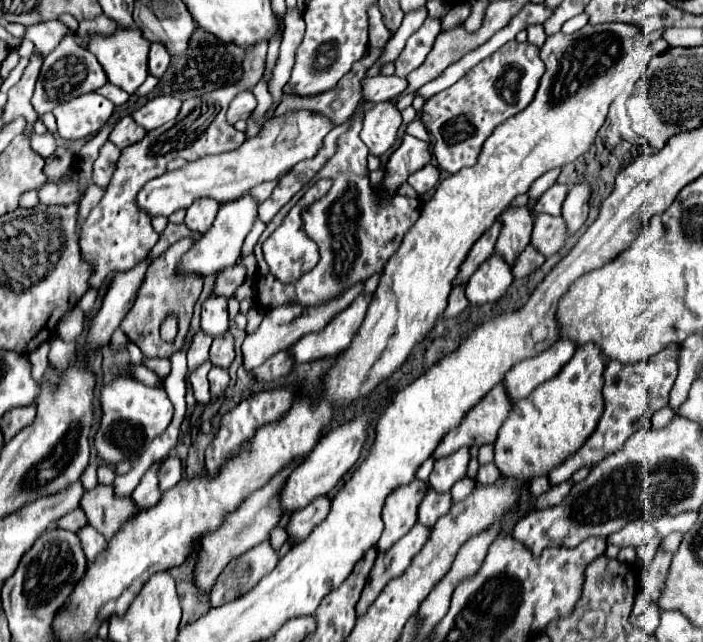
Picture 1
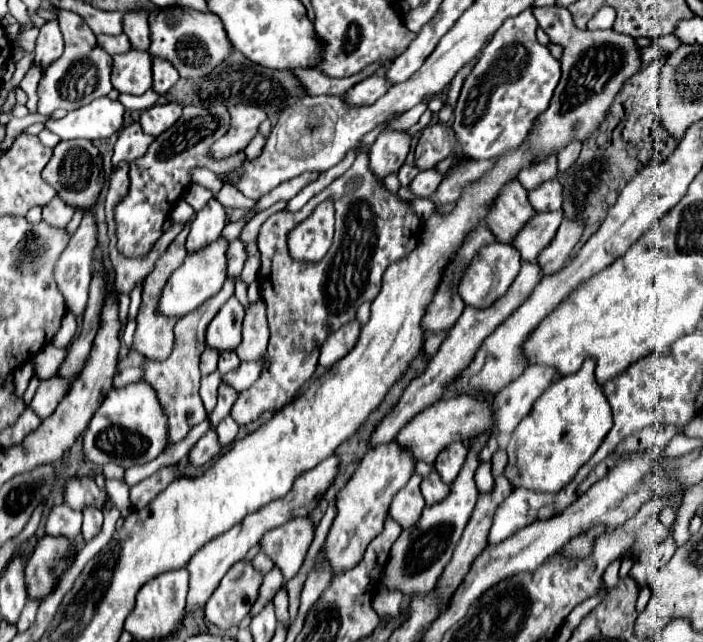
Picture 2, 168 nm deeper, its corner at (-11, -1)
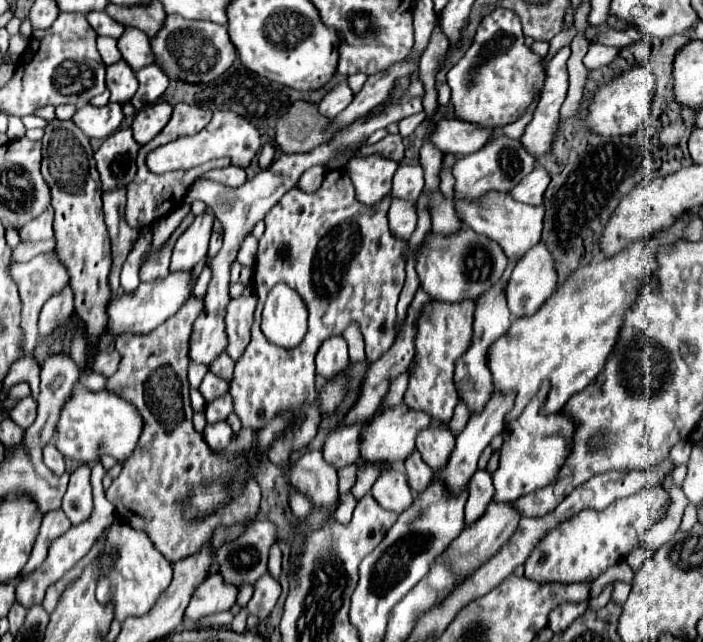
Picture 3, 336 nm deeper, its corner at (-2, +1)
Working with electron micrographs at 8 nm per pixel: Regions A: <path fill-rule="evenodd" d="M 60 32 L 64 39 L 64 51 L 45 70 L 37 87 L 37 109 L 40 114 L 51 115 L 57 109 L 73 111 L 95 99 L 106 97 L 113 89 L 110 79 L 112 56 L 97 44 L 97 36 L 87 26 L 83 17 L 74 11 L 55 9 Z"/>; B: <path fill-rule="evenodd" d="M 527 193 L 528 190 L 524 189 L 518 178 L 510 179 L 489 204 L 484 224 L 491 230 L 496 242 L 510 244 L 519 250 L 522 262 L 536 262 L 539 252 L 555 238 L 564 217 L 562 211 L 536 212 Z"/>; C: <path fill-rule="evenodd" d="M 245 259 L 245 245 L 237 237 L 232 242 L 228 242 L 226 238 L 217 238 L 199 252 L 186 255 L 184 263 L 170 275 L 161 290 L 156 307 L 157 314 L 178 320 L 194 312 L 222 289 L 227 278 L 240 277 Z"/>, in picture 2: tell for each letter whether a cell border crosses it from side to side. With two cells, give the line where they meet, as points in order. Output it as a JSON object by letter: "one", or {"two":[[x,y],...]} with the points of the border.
{"A":"one","B":{"two":[[536,212],[516,233],[510,244]]},"C":{"two":[[228,242],[225,251],[225,260],[227,262],[225,273],[227,277]]}}

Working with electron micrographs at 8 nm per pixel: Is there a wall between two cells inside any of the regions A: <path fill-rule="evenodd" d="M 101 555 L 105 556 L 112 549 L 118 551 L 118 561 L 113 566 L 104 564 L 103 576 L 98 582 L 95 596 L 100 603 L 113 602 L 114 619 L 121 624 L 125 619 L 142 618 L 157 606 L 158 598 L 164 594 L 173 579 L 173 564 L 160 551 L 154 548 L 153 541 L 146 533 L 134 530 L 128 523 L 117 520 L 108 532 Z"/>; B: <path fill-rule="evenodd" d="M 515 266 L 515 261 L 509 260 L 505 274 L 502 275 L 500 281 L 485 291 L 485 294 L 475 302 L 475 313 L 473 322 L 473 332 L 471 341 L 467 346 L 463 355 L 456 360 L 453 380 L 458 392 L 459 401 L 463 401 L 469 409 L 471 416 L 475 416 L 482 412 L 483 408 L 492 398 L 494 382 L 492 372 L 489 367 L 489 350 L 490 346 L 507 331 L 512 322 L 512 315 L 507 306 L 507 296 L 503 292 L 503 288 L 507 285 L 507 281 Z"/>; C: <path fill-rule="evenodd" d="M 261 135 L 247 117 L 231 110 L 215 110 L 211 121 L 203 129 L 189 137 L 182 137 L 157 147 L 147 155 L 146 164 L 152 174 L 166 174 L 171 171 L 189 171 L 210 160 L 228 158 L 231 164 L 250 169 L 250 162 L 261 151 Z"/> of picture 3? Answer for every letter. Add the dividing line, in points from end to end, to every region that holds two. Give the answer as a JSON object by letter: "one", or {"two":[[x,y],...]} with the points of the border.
{"A":"one","B":"one","C":"one"}

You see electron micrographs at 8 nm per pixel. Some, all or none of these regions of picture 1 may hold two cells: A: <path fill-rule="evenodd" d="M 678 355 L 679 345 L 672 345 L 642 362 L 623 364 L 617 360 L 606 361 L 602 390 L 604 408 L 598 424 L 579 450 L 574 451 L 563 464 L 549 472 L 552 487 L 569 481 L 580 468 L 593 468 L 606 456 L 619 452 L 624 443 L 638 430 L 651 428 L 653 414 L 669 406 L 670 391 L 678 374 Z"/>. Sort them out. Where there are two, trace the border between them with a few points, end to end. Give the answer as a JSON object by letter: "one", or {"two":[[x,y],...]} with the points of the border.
{"A":"one"}

